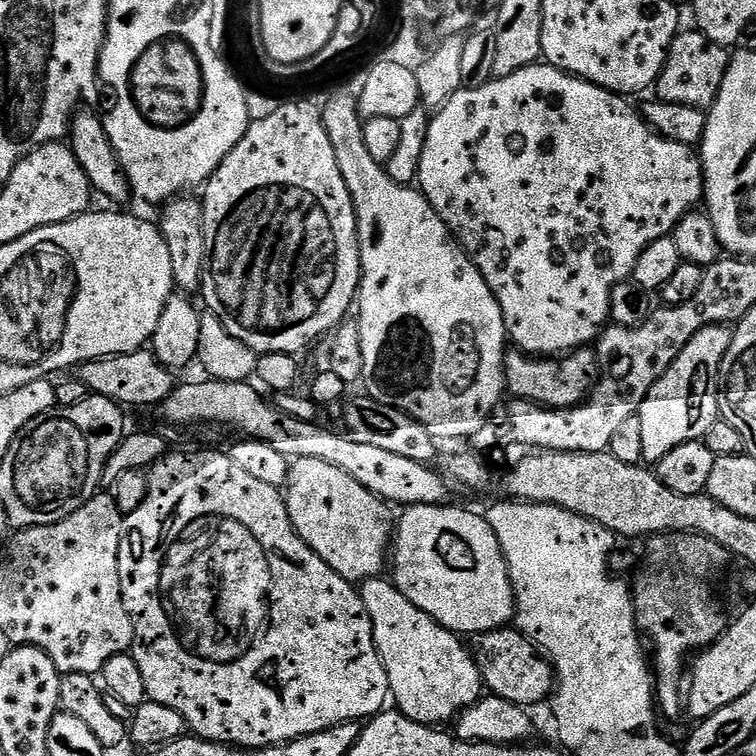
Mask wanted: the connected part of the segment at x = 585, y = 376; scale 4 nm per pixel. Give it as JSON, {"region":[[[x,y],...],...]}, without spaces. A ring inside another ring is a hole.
{"region":[[[585,346],[563,358],[533,358],[519,350],[504,353],[504,383],[517,401],[535,404],[541,408],[567,410],[583,404],[598,379],[598,361],[595,351]]]}

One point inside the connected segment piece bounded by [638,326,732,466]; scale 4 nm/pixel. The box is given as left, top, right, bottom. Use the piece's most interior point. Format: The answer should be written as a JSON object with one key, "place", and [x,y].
{"place":[681,407]}

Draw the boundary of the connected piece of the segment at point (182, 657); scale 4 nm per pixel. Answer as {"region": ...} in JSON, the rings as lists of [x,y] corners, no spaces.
{"region":[[[174,452],[165,455],[163,460],[153,464],[147,473],[148,493],[142,506],[138,506],[138,510],[127,513],[124,521],[124,537],[118,554],[118,574],[122,582],[122,598],[136,631],[138,643],[135,645],[134,655],[138,662],[138,670],[142,670],[142,682],[146,682],[148,700],[158,702],[162,706],[170,706],[170,710],[178,710],[178,714],[182,714],[185,725],[190,729],[191,735],[200,736],[203,740],[210,742],[231,744],[233,748],[269,748],[272,744],[289,744],[292,740],[318,734],[327,728],[337,728],[340,724],[364,722],[371,717],[380,715],[381,712],[385,711],[387,704],[384,703],[389,703],[390,700],[388,671],[376,649],[372,619],[366,610],[364,600],[360,597],[359,591],[349,581],[343,580],[329,564],[322,562],[322,558],[318,558],[318,554],[314,554],[314,550],[310,550],[310,546],[306,546],[306,542],[294,530],[288,513],[288,502],[282,495],[281,489],[266,486],[266,482],[258,482],[258,478],[246,474],[246,470],[242,470],[242,466],[238,466],[238,462],[234,462],[231,455],[224,453],[223,456],[220,452],[192,452],[187,456],[184,452]]]}

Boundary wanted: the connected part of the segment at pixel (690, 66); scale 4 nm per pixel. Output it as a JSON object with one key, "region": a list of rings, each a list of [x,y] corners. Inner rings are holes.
{"region":[[[699,30],[681,31],[672,40],[668,57],[660,76],[656,79],[654,92],[666,104],[681,104],[705,110],[716,101],[722,78],[728,69],[730,52],[725,45],[716,44]]]}

